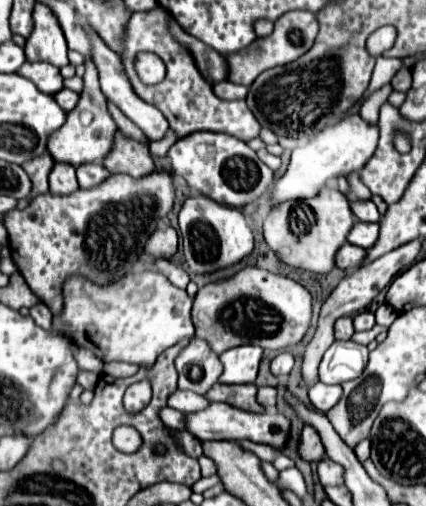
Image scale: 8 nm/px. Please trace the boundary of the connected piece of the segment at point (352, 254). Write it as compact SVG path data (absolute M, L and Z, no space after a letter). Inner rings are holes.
M344 243L338 253L336 253L336 267L340 269L346 269L346 271L352 271L352 269L358 269L362 265L366 257L366 251L356 247L356 245L350 245L350 243Z

